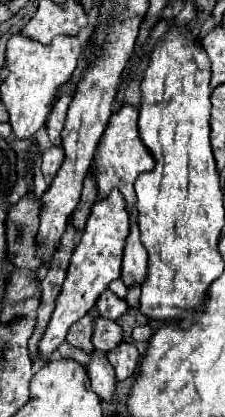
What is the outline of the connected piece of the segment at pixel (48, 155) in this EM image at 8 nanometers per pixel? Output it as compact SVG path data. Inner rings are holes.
M49 147L41 153L41 173L47 183L53 181L61 163L63 163L63 147Z

